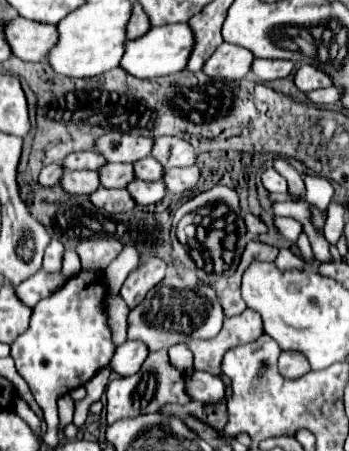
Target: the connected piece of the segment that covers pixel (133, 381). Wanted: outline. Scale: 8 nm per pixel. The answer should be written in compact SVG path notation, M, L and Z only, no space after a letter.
M166 349L148 355L146 361L142 363L140 373L132 375L132 377L112 379L106 387L106 397L108 397L108 405L106 405L108 423L116 423L118 419L124 419L124 417L136 417L140 413L154 413L168 403L186 405L186 403L192 401L190 395L186 393L182 373L170 363L170 357L168 357Z

